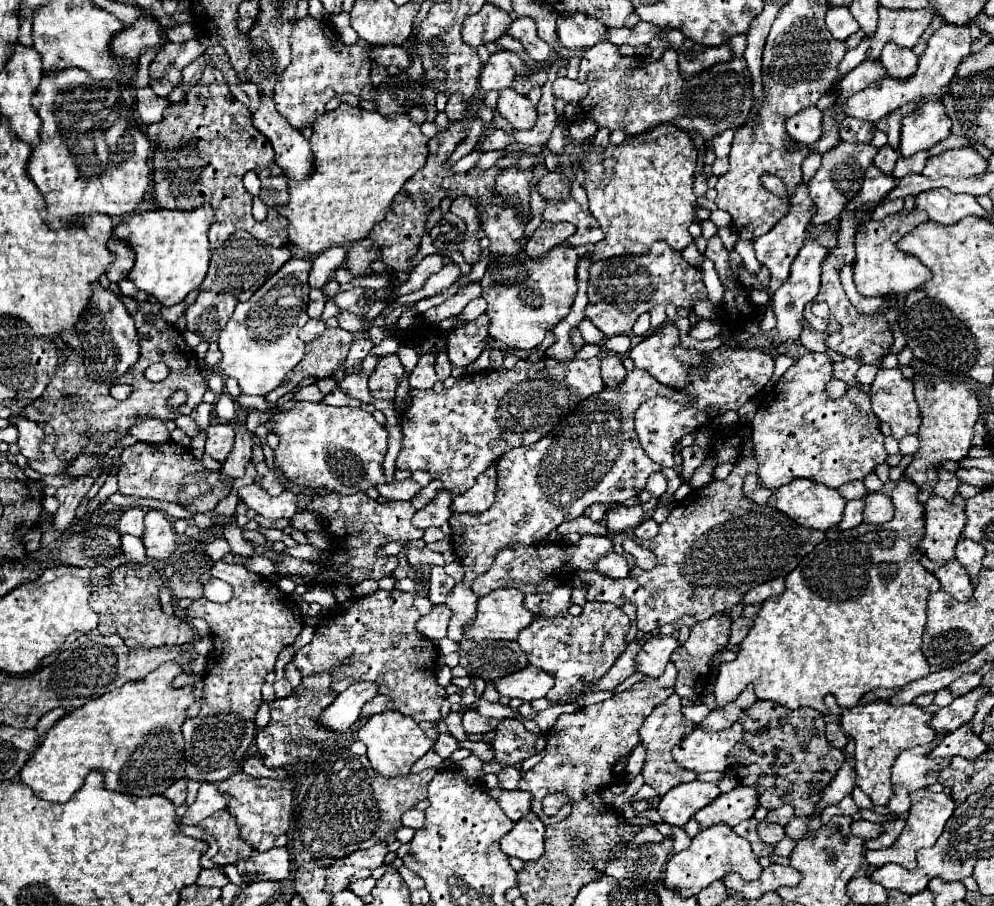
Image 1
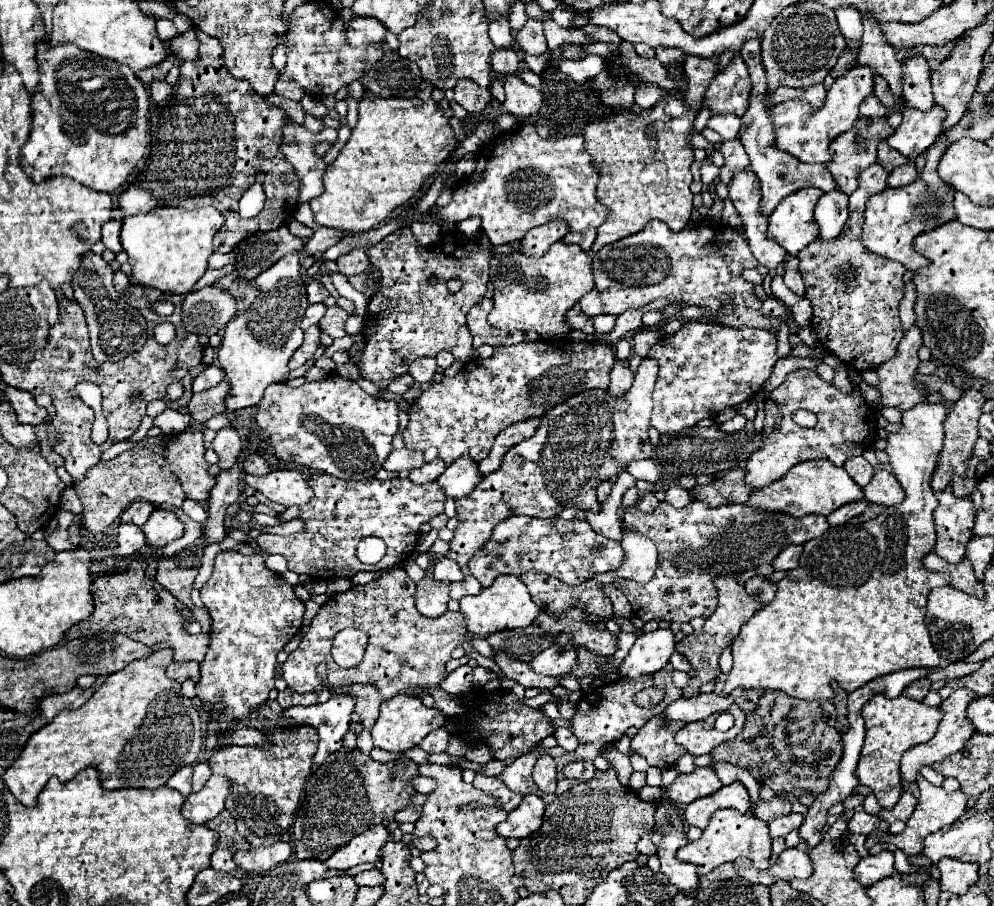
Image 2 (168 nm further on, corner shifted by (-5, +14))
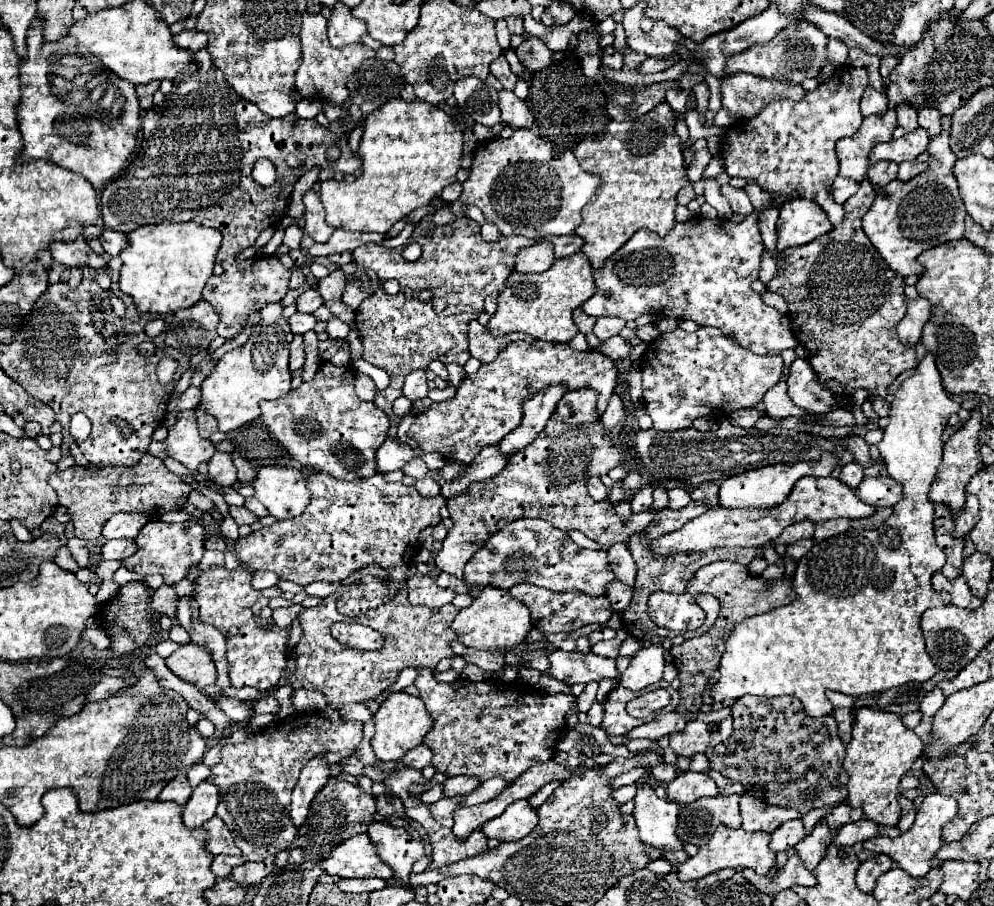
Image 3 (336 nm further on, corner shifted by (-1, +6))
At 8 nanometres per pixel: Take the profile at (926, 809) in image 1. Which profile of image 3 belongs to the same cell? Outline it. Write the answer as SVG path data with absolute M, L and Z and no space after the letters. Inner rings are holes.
M929 794L923 800L923 806L917 812L915 824L911 826L911 830L903 832L897 838L889 838L889 842L881 842L881 836L869 838L867 842L863 842L865 850L875 852L875 854L885 854L889 858L893 858L905 872L909 872L915 878L925 876L931 870L931 860L935 858L937 850L941 848L943 840L941 840L941 828L945 822L953 820L957 814L957 804L955 800L951 800L949 796L941 796L941 794Z

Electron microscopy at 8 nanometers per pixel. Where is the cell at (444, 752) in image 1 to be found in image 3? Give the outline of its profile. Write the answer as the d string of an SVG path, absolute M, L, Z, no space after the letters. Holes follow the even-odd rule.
M421 744L421 746L415 746L413 750L409 750L403 758L401 758L401 762L405 764L405 766L409 766L409 768L417 768L417 770L421 770L421 768L425 768L429 762L431 762L431 750L425 746L425 744Z

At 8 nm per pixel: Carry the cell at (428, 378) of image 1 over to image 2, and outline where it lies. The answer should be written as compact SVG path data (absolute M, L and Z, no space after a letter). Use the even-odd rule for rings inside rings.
M423 356L409 366L409 374L415 382L433 382L435 372L437 372L437 362L435 358L429 356Z

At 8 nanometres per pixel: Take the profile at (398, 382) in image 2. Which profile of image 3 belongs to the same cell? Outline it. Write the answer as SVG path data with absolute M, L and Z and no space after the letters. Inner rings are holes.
M399 396L397 400L395 400L395 404L393 404L393 412L395 412L395 416L399 416L399 418L405 418L405 416L411 416L411 400L407 400L405 396Z

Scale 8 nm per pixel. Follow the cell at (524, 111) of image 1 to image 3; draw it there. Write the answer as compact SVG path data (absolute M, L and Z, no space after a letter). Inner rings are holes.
M511 90L499 92L499 108L501 108L503 122L509 124L511 128L531 128L533 114L527 102L519 100Z

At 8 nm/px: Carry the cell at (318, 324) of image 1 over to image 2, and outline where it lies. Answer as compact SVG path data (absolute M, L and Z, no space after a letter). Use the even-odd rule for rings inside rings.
M309 304L309 308L307 308L307 312L305 312L305 316L303 316L303 320L301 320L301 328L303 330L307 330L309 326L313 326L313 324L319 324L319 320L325 316L325 304Z

